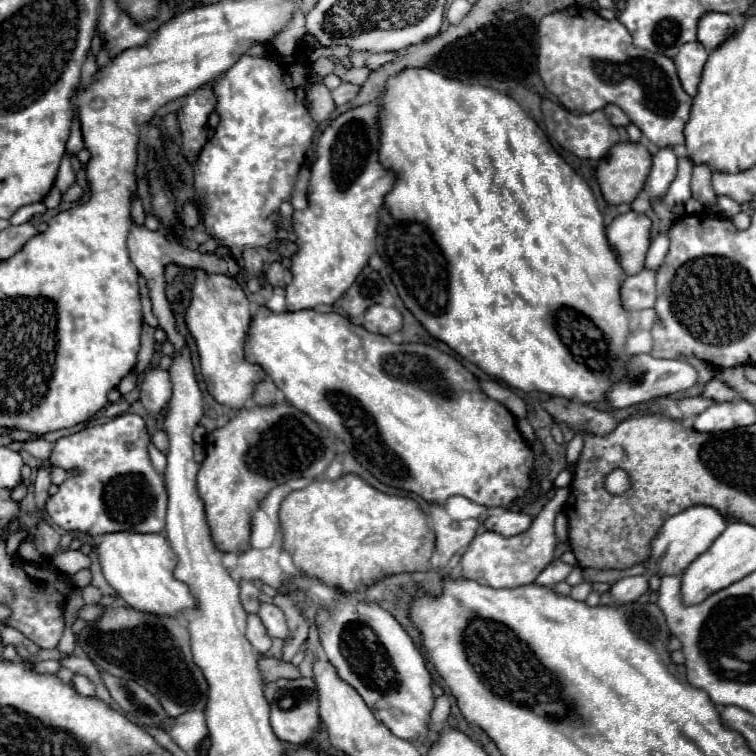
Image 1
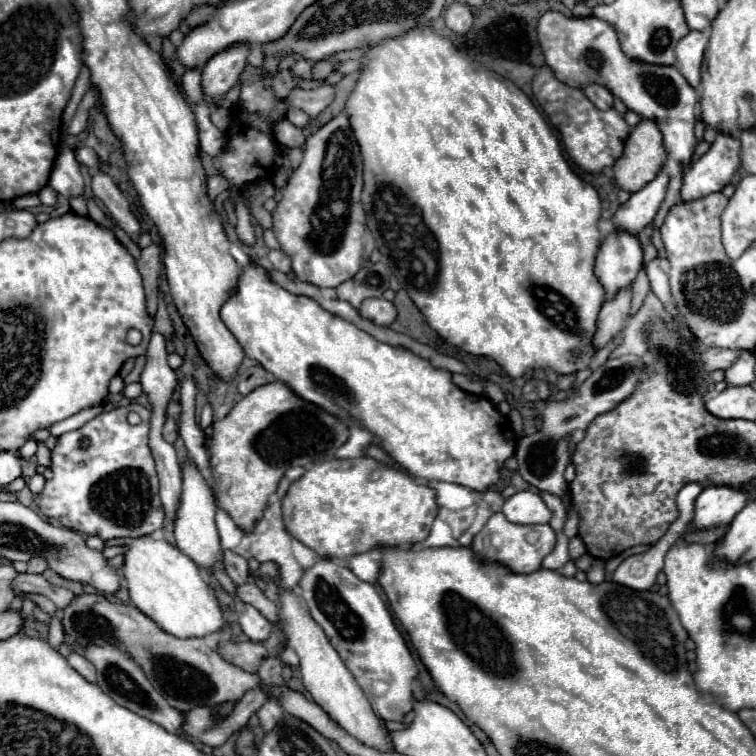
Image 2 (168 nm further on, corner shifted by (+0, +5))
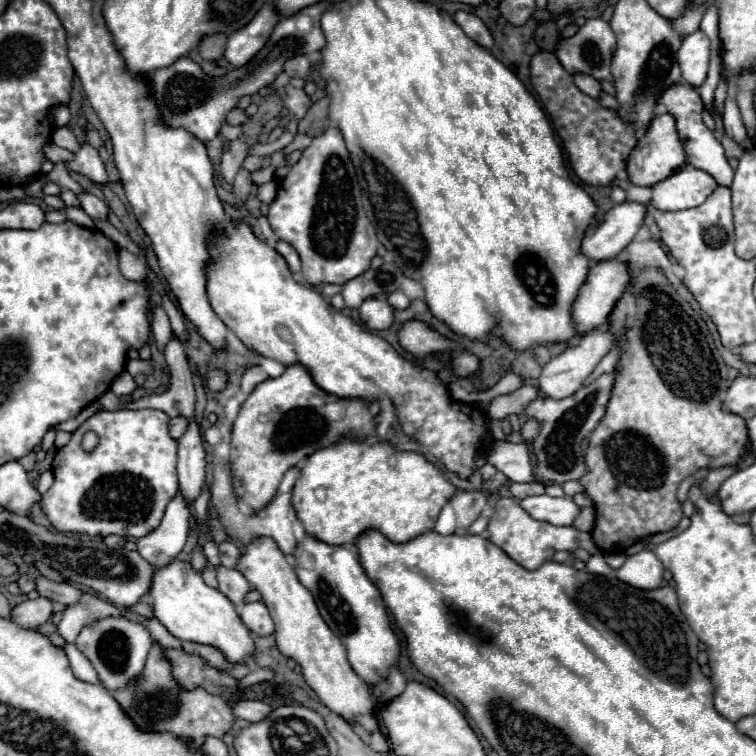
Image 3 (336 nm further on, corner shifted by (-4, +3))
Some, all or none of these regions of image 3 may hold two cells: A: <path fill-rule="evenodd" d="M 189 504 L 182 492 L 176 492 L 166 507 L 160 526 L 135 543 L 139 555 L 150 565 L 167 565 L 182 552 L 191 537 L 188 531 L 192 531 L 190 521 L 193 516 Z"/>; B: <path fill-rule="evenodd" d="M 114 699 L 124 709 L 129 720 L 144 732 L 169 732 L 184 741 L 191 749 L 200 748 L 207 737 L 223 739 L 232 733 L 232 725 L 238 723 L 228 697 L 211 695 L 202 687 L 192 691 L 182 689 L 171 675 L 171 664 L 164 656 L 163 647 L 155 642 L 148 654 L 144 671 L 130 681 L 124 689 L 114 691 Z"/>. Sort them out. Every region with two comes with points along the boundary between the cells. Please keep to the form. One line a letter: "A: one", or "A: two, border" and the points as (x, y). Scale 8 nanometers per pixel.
A: one
B: one

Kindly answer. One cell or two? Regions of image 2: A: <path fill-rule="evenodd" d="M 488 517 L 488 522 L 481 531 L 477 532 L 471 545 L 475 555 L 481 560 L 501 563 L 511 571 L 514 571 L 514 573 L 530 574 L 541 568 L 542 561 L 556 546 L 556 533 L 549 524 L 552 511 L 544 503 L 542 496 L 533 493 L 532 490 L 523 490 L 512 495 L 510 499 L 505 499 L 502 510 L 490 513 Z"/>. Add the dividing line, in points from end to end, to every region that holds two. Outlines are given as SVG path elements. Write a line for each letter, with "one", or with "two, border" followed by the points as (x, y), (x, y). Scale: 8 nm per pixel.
A: two, border (500, 512), (512, 522), (548, 524)

